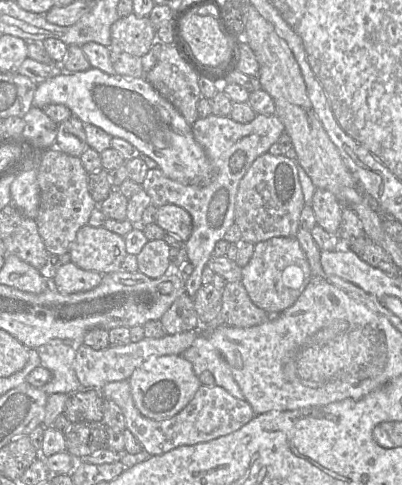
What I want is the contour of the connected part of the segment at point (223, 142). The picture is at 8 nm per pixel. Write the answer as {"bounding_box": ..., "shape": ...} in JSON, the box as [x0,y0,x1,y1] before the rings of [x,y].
{"bounding_box":[141,114,285,298],"shape":[[[210,114],[205,118],[198,118],[191,127],[196,142],[203,148],[211,163],[210,180],[203,184],[183,184],[168,178],[157,167],[148,169],[141,186],[155,207],[167,204],[177,205],[185,209],[192,218],[192,232],[184,242],[193,267],[184,286],[186,294],[192,298],[202,286],[202,271],[207,266],[216,243],[224,238],[227,230],[235,223],[235,200],[240,180],[254,160],[269,152],[271,145],[278,142],[285,130],[284,124],[276,114],[258,114],[249,123],[236,122],[230,116],[221,117]]]}

